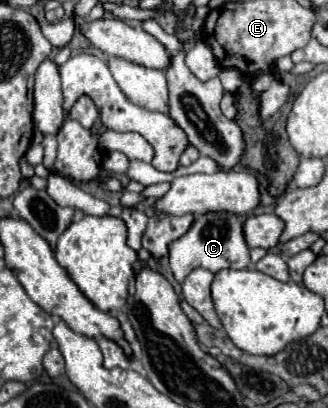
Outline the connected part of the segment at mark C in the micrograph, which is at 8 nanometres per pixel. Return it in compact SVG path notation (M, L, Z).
M204 213L194 215L192 227L176 241L170 243L170 269L174 279L182 283L186 275L198 267L218 273L220 269L246 269L250 265L248 245L244 239L244 219L236 213Z

